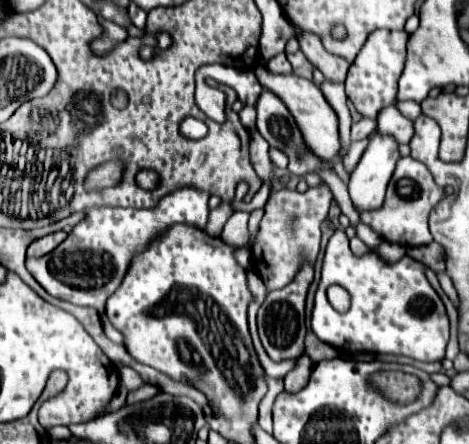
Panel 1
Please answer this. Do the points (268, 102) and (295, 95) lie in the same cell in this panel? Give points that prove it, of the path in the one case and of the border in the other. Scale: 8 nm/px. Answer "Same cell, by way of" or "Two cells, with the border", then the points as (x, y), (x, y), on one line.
Two cells, with the border (264, 90), (272, 91), (283, 100), (283, 103), (293, 114), (297, 125), (300, 126), (305, 141), (308, 142), (308, 146), (311, 148)

